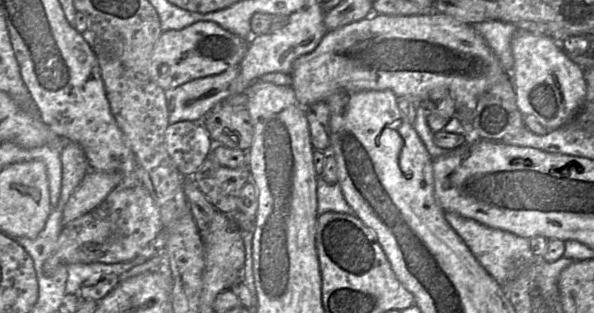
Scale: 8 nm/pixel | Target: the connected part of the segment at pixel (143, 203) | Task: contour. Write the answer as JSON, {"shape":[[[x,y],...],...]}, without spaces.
{"shape":[[[143,186],[115,187],[91,212],[66,224],[52,255],[43,264],[43,274],[52,276],[58,265],[121,263],[134,259],[162,230],[159,208]]]}

